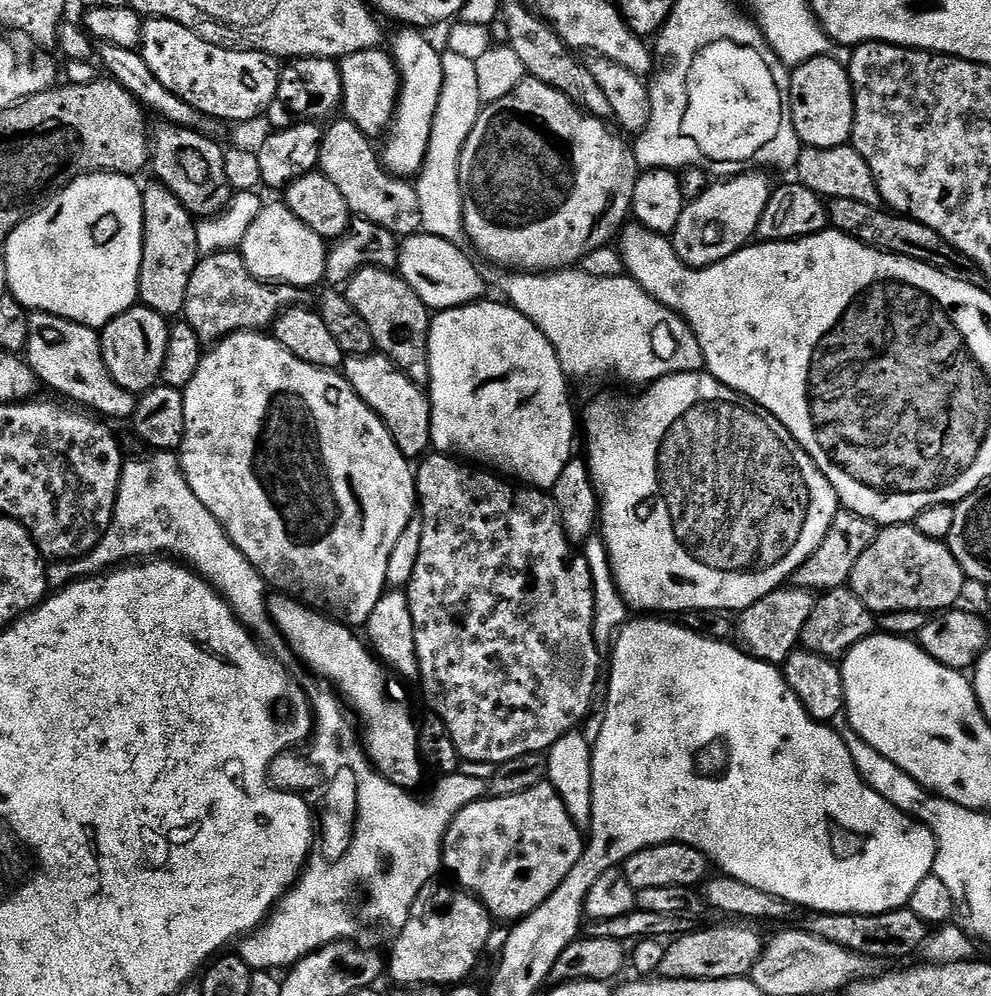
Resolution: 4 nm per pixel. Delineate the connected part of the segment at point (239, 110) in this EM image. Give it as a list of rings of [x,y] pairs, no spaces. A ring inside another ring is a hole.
[[[145,19],[138,51],[166,90],[217,122],[252,120],[262,115],[282,88],[277,57],[207,44],[201,36],[173,20]]]

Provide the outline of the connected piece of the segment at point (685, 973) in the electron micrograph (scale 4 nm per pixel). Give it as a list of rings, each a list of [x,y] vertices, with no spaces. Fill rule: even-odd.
[[[720,922],[713,928],[685,931],[665,947],[658,972],[666,980],[738,980],[747,977],[756,965],[765,941],[748,922]]]

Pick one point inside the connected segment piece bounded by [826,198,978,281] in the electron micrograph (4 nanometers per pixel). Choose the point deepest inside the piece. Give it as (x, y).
(878, 228)

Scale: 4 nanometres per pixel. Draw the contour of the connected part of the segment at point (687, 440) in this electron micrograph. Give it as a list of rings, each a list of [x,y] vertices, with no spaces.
[[[707,371],[679,372],[673,376],[664,376],[660,380],[652,381],[641,392],[644,393],[629,408],[624,404],[619,404],[616,400],[596,400],[589,406],[588,413],[582,416],[582,432],[583,435],[584,432],[588,435],[588,456],[586,455],[586,463],[588,465],[588,472],[592,475],[592,485],[596,487],[596,499],[600,502],[598,524],[602,529],[604,544],[608,547],[608,559],[612,561],[612,576],[616,579],[618,590],[624,595],[624,600],[628,604],[629,609],[636,611],[637,608],[637,613],[640,614],[676,614],[672,612],[683,614],[690,611],[739,614],[754,602],[758,602],[766,594],[775,592],[777,588],[787,581],[784,580],[787,576],[788,579],[795,577],[796,571],[802,566],[802,562],[806,562],[806,558],[810,558],[810,554],[814,554],[814,550],[818,550],[818,546],[824,540],[824,535],[830,530],[830,526],[834,522],[838,511],[836,491],[830,486],[830,482],[822,474],[822,470],[818,470],[818,466],[812,461],[810,454],[806,454],[803,446],[788,433],[786,426],[782,426],[782,422],[778,422],[778,418],[774,418],[770,413],[764,411],[764,409],[756,407],[755,404],[745,400],[738,393],[731,392],[722,382],[718,382],[714,377],[708,375]]]

